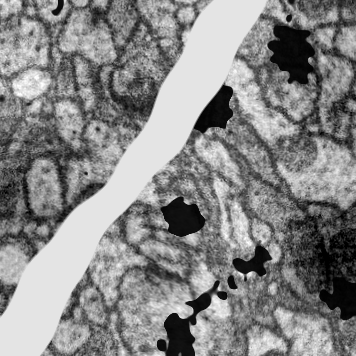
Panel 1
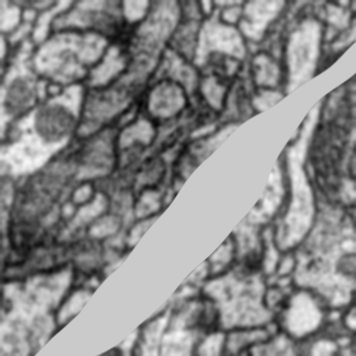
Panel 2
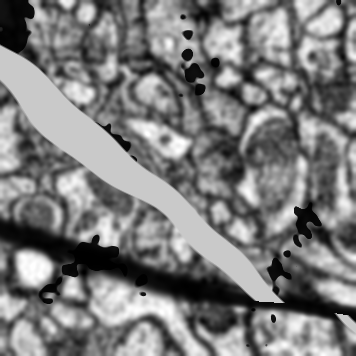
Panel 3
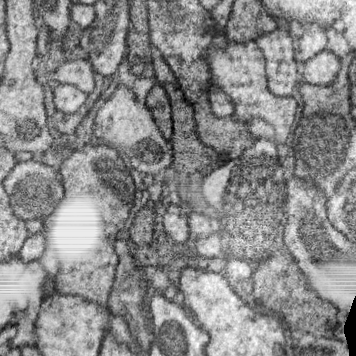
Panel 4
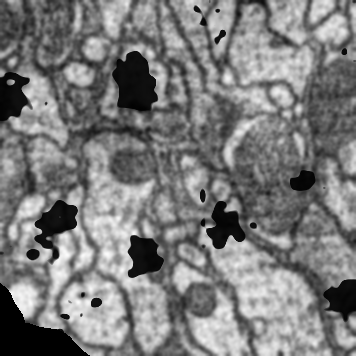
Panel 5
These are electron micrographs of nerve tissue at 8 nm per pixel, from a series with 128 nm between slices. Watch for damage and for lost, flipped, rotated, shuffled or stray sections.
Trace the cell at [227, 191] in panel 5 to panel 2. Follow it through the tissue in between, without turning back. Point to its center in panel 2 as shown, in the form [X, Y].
[83, 193]

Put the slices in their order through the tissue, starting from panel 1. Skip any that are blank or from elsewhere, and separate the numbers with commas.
1, 2, 3, 4, 5

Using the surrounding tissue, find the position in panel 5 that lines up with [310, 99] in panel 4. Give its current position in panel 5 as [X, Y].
[323, 53]

